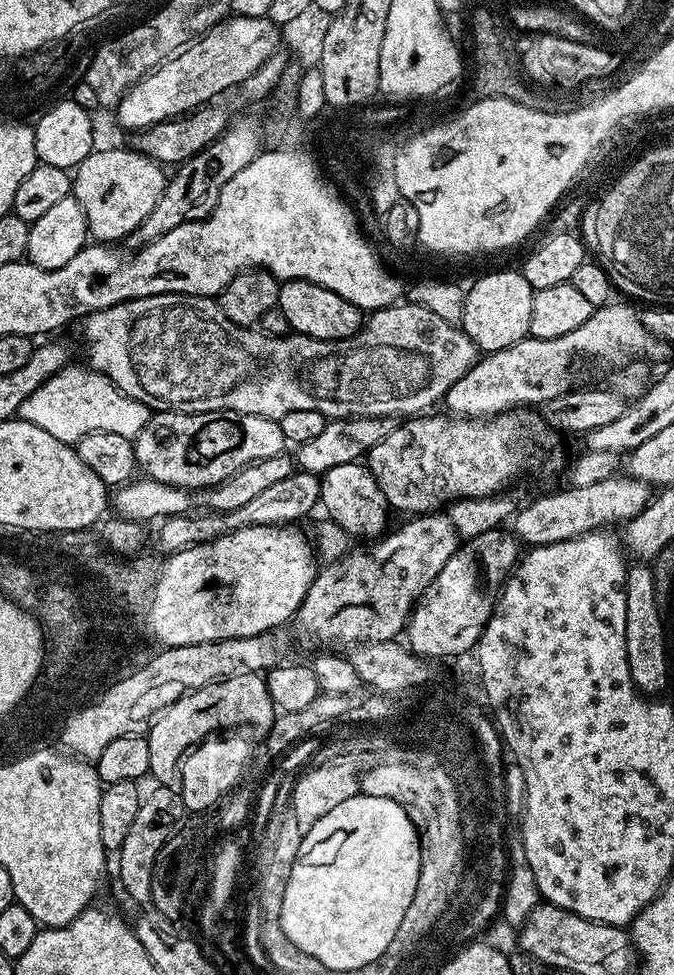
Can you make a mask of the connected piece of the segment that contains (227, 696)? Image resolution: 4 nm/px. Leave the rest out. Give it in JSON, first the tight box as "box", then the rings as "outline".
{"box":[146,672,277,786],"outline":[[[258,672],[238,674],[187,692],[157,712],[147,729],[146,739],[150,746],[148,771],[151,779],[156,779],[155,783],[160,786],[175,785],[178,780],[178,765],[185,753],[205,738],[219,733],[219,728],[236,730],[239,729],[236,728],[239,724],[249,724],[252,728],[267,730],[277,715],[276,707],[266,690],[264,676]]]}

